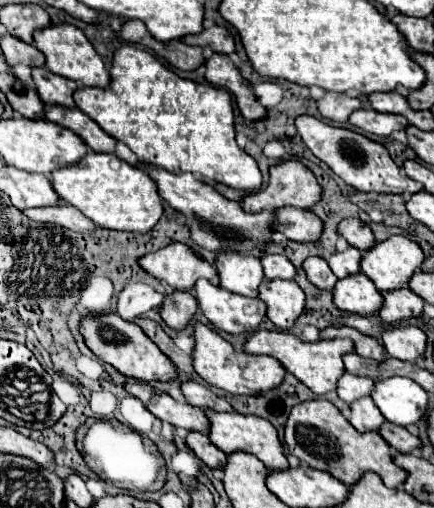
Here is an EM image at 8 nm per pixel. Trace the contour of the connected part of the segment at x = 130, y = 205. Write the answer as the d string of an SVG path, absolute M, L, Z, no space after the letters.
M89 152L77 166L55 170L51 174L51 184L65 202L79 208L101 228L145 234L153 230L165 214L165 200L157 194L157 184L141 168L129 166L115 154Z

